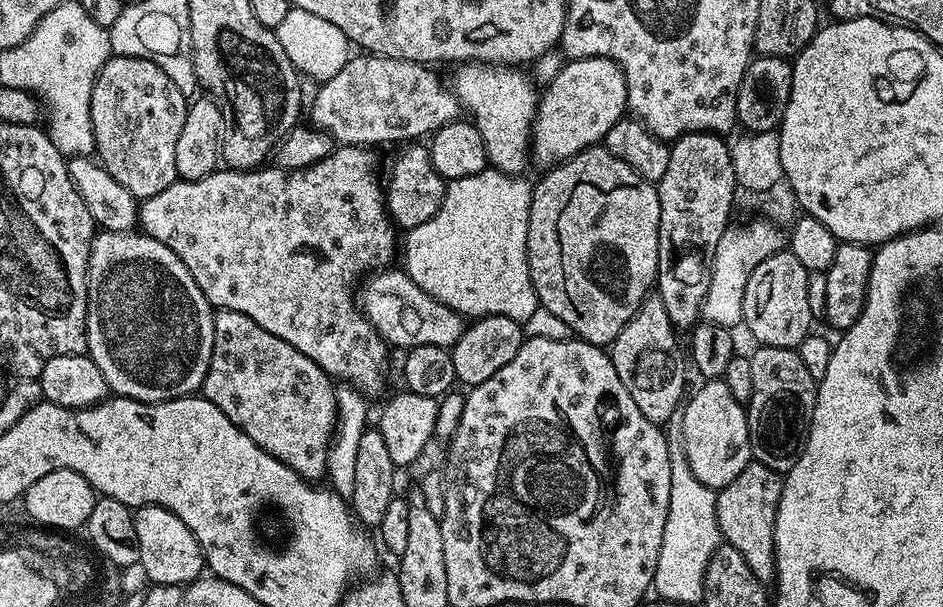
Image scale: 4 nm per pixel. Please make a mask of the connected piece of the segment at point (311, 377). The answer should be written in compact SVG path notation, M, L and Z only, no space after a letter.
M220 310L215 313L216 337L214 350L210 358L208 373L204 379L202 395L205 400L214 402L230 422L246 438L250 438L266 454L278 458L290 470L294 470L309 482L316 482L328 470L328 448L336 435L336 389L333 377L324 371L306 354L294 350L290 342L270 334L270 330L262 330L254 318L246 318L246 314L238 314L234 310Z

